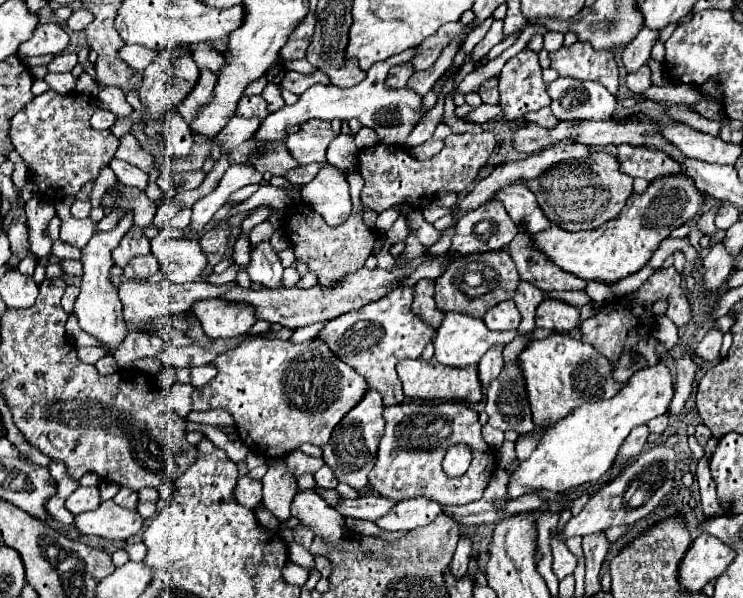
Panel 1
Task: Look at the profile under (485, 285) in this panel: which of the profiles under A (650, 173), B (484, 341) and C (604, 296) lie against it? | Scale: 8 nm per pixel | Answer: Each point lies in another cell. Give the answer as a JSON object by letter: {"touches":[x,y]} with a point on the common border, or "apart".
{"A":"apart","B":{"touches":[464,313]},"C":"apart"}

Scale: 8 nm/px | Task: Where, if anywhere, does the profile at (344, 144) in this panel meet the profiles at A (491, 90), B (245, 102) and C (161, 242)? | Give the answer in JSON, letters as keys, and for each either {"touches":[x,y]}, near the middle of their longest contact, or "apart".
{"A":"apart","B":"apart","C":"apart"}

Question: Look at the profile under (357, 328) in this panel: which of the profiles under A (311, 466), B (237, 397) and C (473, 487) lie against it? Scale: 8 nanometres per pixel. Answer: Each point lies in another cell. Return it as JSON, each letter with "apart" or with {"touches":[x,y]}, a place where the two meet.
{"A":"apart","B":{"touches":[344,361]},"C":{"touches":[395,404]}}

